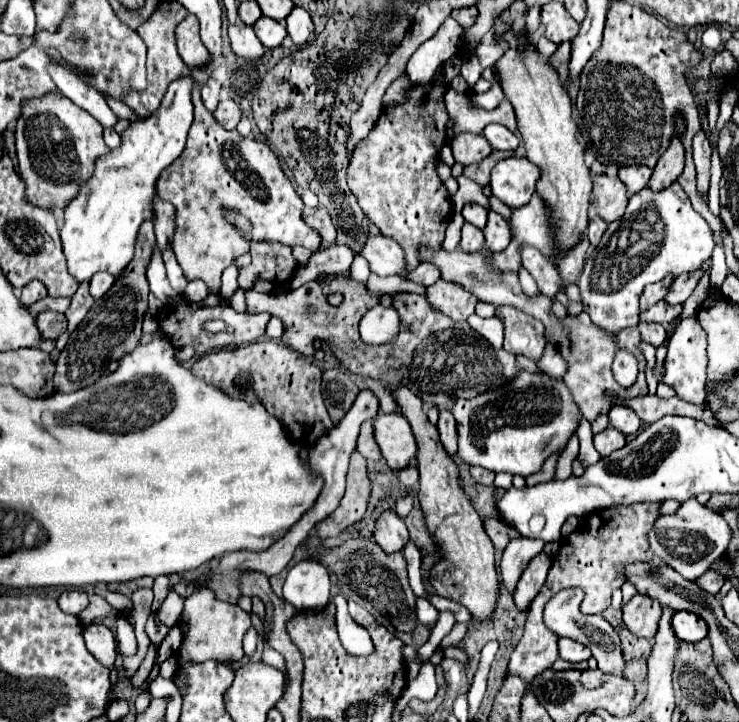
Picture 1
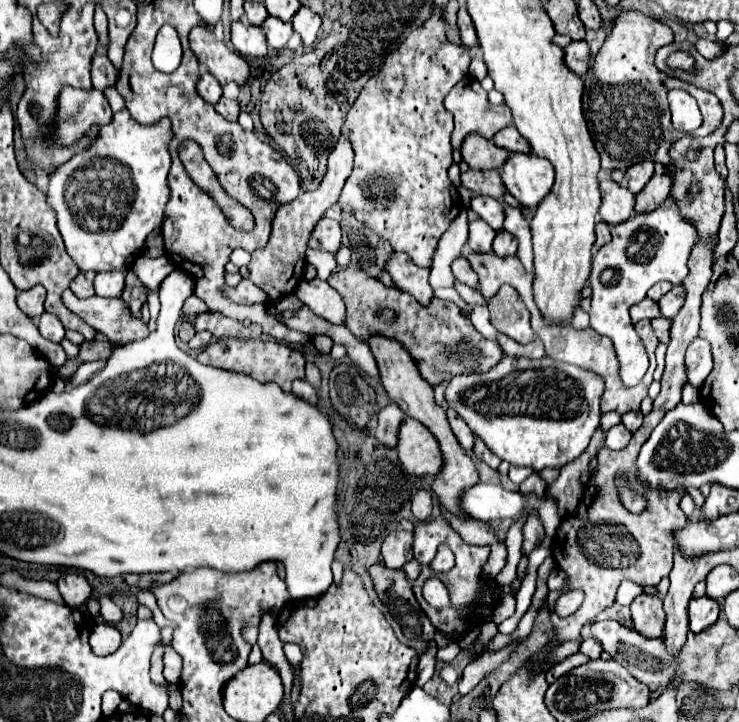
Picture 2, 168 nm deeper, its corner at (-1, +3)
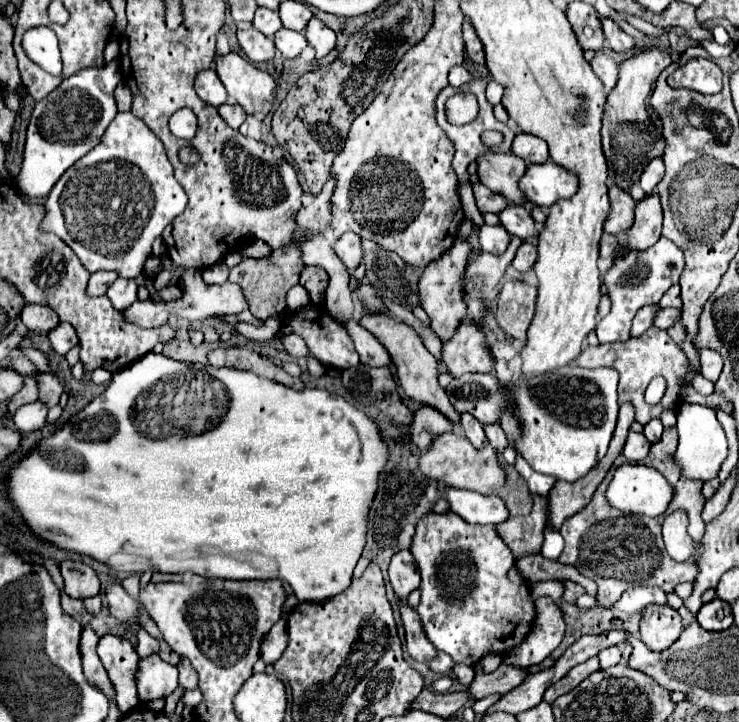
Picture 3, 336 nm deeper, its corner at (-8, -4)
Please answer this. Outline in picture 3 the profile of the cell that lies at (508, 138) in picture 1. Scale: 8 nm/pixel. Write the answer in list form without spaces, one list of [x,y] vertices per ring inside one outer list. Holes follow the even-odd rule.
[[[519,132],[513,140],[513,154],[523,158],[527,164],[543,164],[549,158],[547,144],[531,134]]]

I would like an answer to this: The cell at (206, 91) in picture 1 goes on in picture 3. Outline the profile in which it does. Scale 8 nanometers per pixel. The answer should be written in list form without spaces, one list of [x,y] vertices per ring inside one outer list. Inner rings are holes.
[[[207,68],[207,70],[201,70],[197,74],[197,78],[195,78],[195,90],[197,90],[197,94],[207,104],[219,106],[219,104],[227,102],[227,92],[225,92],[223,82],[219,80],[215,68]]]

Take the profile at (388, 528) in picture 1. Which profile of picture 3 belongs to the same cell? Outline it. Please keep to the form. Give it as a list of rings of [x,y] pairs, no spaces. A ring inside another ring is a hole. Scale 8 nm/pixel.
[[[401,550],[391,558],[389,564],[389,580],[391,586],[401,602],[407,600],[407,596],[419,588],[419,570],[413,564],[413,556],[409,550]]]

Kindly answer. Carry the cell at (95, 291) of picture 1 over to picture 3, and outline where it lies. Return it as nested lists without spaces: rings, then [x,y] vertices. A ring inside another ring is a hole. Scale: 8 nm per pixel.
[[[127,278],[115,280],[115,284],[111,284],[111,288],[107,290],[107,298],[117,310],[129,308],[137,300],[137,282]]]

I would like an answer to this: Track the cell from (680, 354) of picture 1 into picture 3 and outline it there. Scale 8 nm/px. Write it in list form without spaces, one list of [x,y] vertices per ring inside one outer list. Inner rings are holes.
[[[701,350],[701,370],[707,380],[717,382],[721,368],[723,368],[723,360],[719,354],[715,354],[713,350]]]

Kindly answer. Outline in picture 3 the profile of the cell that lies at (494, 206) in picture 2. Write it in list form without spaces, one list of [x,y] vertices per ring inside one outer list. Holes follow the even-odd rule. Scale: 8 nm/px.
[[[511,204],[511,206],[507,206],[507,208],[499,214],[499,218],[501,218],[503,228],[505,228],[511,236],[517,236],[517,238],[521,238],[521,240],[529,240],[529,238],[535,238],[535,236],[539,234],[537,228],[535,228],[533,218],[531,218],[531,214],[529,214],[529,210],[523,208],[523,206]]]

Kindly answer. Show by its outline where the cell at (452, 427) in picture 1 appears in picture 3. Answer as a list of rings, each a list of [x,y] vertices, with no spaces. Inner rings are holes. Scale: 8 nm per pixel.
[[[461,414],[461,426],[465,430],[465,436],[469,438],[469,442],[475,446],[475,448],[483,448],[487,438],[485,438],[485,432],[483,432],[483,426],[477,418],[473,418],[471,414]]]

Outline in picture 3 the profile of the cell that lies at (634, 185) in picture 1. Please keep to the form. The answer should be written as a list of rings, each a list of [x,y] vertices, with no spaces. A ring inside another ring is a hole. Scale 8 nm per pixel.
[[[655,158],[647,164],[647,168],[641,174],[641,188],[645,190],[645,194],[653,192],[653,188],[661,182],[663,174],[665,174],[665,164],[661,158]]]

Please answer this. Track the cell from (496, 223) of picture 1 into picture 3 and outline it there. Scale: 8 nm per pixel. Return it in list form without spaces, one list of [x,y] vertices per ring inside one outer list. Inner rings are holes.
[[[523,242],[515,254],[515,260],[513,260],[513,266],[519,270],[519,272],[527,272],[533,268],[537,260],[537,246],[533,242]]]

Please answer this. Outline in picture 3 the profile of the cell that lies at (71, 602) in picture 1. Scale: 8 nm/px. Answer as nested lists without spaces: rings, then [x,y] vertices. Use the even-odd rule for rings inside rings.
[[[63,560],[61,566],[61,576],[65,580],[65,592],[71,598],[85,600],[89,596],[99,594],[99,578],[91,566],[87,566],[81,560]]]

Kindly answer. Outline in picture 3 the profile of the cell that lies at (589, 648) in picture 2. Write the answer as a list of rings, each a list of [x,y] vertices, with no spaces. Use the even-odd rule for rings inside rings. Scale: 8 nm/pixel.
[[[615,646],[615,648],[605,648],[605,650],[599,654],[599,660],[601,660],[601,668],[615,666],[615,664],[621,660],[621,650],[619,650],[619,646]]]

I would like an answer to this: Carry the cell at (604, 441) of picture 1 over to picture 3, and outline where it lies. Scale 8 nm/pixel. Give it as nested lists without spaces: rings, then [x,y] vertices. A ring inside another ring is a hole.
[[[629,432],[629,438],[627,438],[627,444],[623,448],[623,456],[631,462],[643,462],[649,454],[649,448],[651,448],[651,442],[643,436],[643,434],[637,434],[637,432]]]

